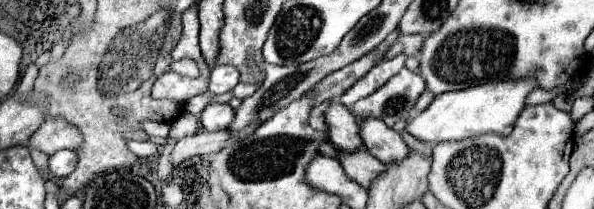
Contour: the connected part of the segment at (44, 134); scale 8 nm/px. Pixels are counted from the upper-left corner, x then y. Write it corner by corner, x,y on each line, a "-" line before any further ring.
50,118
46,120
30,138
30,148
36,148
46,154
54,154
62,148
78,150
82,142
80,130
64,118

